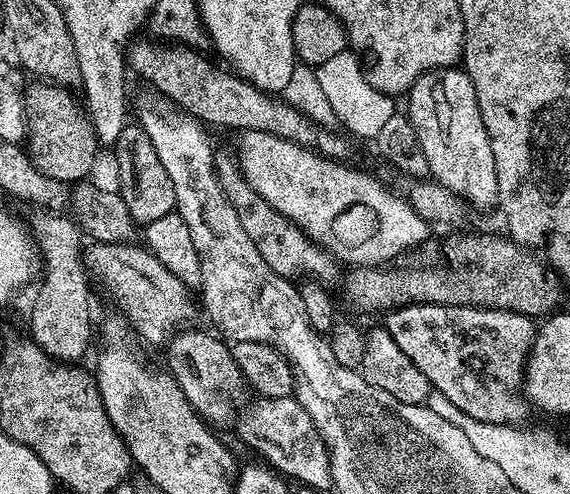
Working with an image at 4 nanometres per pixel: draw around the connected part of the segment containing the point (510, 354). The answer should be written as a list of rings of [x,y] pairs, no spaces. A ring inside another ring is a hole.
[[[416,304],[393,310],[385,318],[389,336],[421,373],[429,380],[434,393],[445,396],[453,408],[473,421],[493,426],[514,427],[526,416],[529,406],[521,397],[525,386],[525,367],[531,345],[535,343],[536,323],[523,314],[512,316],[505,310],[478,306],[436,306]]]

